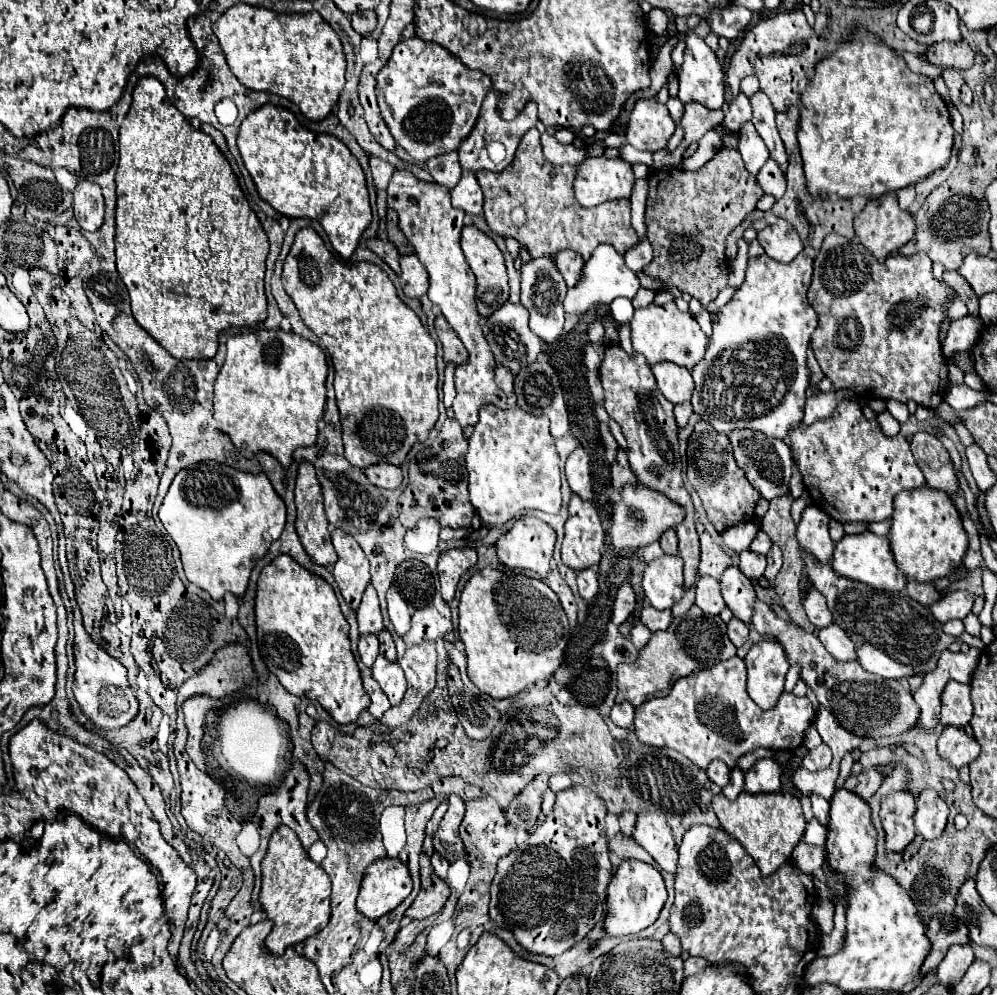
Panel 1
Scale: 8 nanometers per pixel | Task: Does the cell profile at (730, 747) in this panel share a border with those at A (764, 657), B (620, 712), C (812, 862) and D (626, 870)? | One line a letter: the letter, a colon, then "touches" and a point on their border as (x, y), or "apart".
A: touches (749, 695)
B: touches (633, 718)
C: apart
D: apart

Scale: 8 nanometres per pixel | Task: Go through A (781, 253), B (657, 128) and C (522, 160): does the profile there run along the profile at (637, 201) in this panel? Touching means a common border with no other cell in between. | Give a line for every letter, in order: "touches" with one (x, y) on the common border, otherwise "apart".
A: apart
B: apart
C: touches (631, 219)

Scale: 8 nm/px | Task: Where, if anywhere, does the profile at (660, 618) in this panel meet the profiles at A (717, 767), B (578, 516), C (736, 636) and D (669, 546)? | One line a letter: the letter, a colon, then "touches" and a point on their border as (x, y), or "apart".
A: apart
B: apart
C: apart
D: apart

